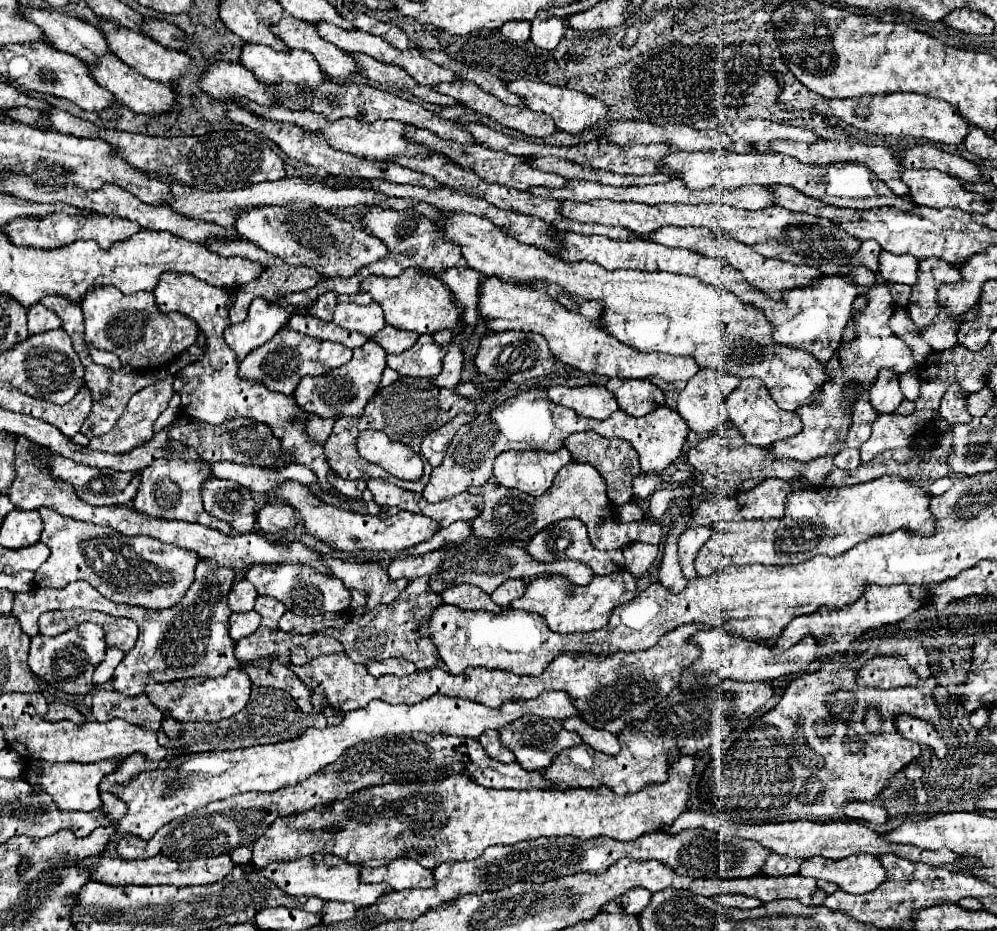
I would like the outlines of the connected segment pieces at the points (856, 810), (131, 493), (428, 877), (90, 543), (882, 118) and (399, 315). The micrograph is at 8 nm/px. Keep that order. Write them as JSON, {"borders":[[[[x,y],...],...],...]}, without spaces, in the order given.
{"borders":[[[[849,803],[845,805],[845,815],[855,821],[867,821],[881,825],[887,821],[887,811],[877,803]]],[[[53,455],[49,457],[49,475],[53,479],[61,479],[69,485],[73,485],[77,497],[81,501],[85,501],[87,505],[129,505],[133,501],[133,497],[137,495],[137,485],[139,485],[139,473],[121,473],[121,471],[113,471],[113,469],[95,469],[95,467],[87,467],[75,461],[69,461],[67,457],[61,455]]],[[[405,857],[391,861],[387,867],[361,869],[361,881],[363,883],[385,883],[393,891],[433,887],[431,869],[425,869],[417,861],[405,859]]],[[[47,507],[37,511],[45,523],[41,541],[51,549],[51,557],[37,569],[35,585],[63,589],[81,579],[113,603],[167,609],[173,607],[193,583],[195,565],[199,561],[197,553],[165,545],[153,537],[127,537],[111,527],[77,521]]],[[[879,93],[879,95],[861,95],[851,99],[829,99],[833,115],[845,123],[865,129],[875,135],[893,135],[893,137],[917,137],[929,139],[933,143],[957,145],[963,143],[971,125],[969,121],[949,103],[917,93]]],[[[401,273],[401,277],[369,275],[365,281],[361,281],[361,293],[371,295],[371,299],[381,305],[385,323],[395,329],[409,329],[423,335],[435,333],[437,329],[457,331],[463,325],[453,293],[437,277],[425,277],[423,273]]]]}

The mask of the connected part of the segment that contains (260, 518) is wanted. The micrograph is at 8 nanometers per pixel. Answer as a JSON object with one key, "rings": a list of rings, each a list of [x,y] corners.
{"rings":[[[267,503],[257,511],[257,523],[263,533],[277,533],[291,531],[299,523],[299,517],[287,503]]]}

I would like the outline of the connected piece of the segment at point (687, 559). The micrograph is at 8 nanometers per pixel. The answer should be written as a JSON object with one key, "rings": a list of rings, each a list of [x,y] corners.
{"rings":[[[697,527],[697,529],[687,529],[683,533],[683,547],[679,547],[679,563],[683,567],[683,575],[687,579],[695,579],[699,577],[695,567],[693,567],[693,561],[699,553],[699,549],[705,545],[705,541],[709,539],[711,535],[711,529],[707,527]]]}

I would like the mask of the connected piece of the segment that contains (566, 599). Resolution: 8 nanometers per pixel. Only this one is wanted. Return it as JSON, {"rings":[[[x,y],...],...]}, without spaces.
{"rings":[[[623,571],[623,573],[613,573],[613,575],[603,575],[603,577],[595,577],[589,587],[575,587],[571,585],[571,589],[575,589],[573,595],[569,595],[569,581],[565,581],[563,577],[537,577],[533,579],[529,585],[527,585],[527,591],[523,597],[511,601],[511,609],[523,609],[523,611],[531,611],[531,613],[539,613],[545,621],[547,621],[547,627],[555,633],[583,633],[583,631],[595,631],[595,629],[601,629],[607,625],[613,609],[617,605],[623,605],[627,601],[631,601],[635,597],[635,591],[637,591],[637,581],[635,577],[629,573],[629,571]]]}

